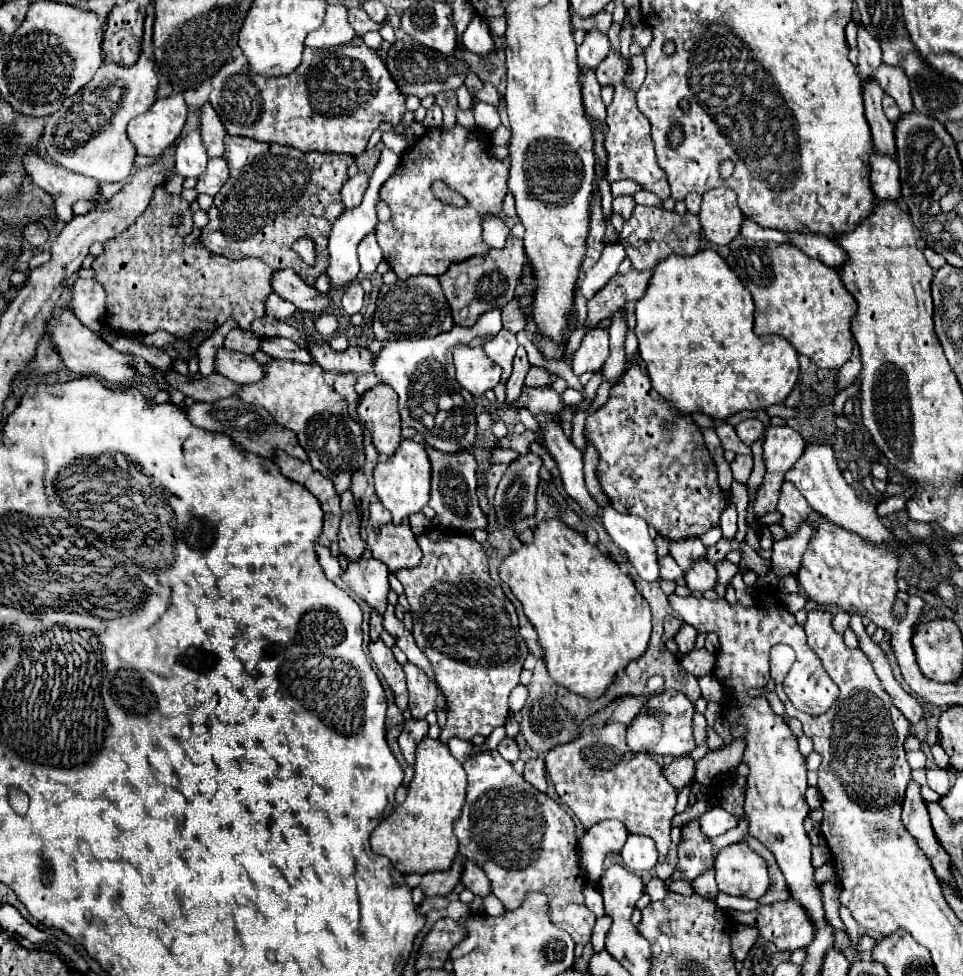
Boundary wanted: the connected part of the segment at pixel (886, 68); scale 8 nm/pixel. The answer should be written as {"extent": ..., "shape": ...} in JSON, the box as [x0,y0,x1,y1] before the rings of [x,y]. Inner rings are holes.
{"extent":[876,62,912,114],"shape":[[[882,62],[878,72],[876,72],[876,80],[880,82],[882,90],[888,92],[896,100],[902,114],[912,112],[912,98],[910,98],[908,78],[906,78],[906,74],[900,66],[890,66],[890,64]]]}

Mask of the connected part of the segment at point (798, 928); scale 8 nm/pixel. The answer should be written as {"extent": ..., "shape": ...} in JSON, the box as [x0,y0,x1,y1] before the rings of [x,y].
{"extent":[726,898,814,950],"shape":[[[794,898],[784,900],[784,902],[776,902],[776,904],[766,904],[756,908],[754,912],[738,912],[738,910],[726,910],[728,916],[732,918],[732,922],[736,924],[746,924],[752,926],[760,932],[760,936],[764,936],[766,940],[770,940],[774,946],[778,946],[780,950],[796,950],[796,948],[806,948],[812,938],[814,938],[814,922],[810,920],[810,914],[806,912],[806,908],[802,908],[800,902],[796,902]]]}

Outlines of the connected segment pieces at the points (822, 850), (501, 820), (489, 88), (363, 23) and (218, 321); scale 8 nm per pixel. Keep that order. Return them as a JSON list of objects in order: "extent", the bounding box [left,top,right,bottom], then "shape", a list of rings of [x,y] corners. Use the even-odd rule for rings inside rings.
[{"extent":[812,840,830,868],"shape":[[[820,840],[818,846],[812,848],[812,866],[814,868],[820,868],[822,864],[826,864],[830,860],[830,852],[828,852],[828,846],[824,840]]]},{"extent":[454,750,596,944],"shape":[[[496,750],[484,752],[482,756],[468,760],[464,764],[464,770],[468,776],[468,794],[462,814],[454,822],[454,834],[460,842],[460,854],[466,856],[470,862],[476,862],[476,866],[480,866],[486,872],[492,892],[502,900],[506,910],[518,908],[526,892],[532,890],[542,892],[550,898],[550,912],[554,924],[566,930],[576,944],[588,944],[596,916],[584,906],[584,898],[582,898],[584,878],[578,878],[580,874],[578,854],[576,854],[578,840],[576,840],[572,816],[550,796],[534,790],[534,786],[530,786],[514,770],[514,766],[506,762]]]},{"extent":[478,84,500,108],"shape":[[[484,84],[484,88],[478,92],[478,100],[488,102],[488,104],[492,104],[496,108],[500,106],[500,96],[498,96],[498,92],[496,92],[496,88],[492,84]]]},{"extent":[348,6,382,36],"shape":[[[360,6],[348,8],[348,22],[352,24],[352,28],[356,30],[358,36],[362,36],[362,34],[368,32],[368,30],[380,30],[380,26],[382,26],[382,24],[372,22],[372,20],[368,18],[368,14],[366,14]]]},{"extent":[92,186,270,360],"shape":[[[164,186],[154,192],[150,206],[142,212],[142,216],[126,228],[116,238],[104,242],[104,252],[94,260],[92,268],[96,270],[96,280],[106,290],[106,320],[108,326],[118,336],[130,334],[152,334],[156,330],[166,330],[178,338],[174,344],[186,360],[190,358],[190,350],[184,340],[200,330],[216,330],[220,328],[228,316],[236,318],[238,328],[250,330],[252,320],[264,316],[264,302],[270,290],[270,266],[258,262],[258,258],[244,258],[244,260],[230,260],[222,258],[220,254],[210,254],[200,242],[186,246],[182,240],[192,232],[192,212],[190,204],[182,196],[168,196]],[[174,216],[180,216],[180,224],[174,224]]]}]

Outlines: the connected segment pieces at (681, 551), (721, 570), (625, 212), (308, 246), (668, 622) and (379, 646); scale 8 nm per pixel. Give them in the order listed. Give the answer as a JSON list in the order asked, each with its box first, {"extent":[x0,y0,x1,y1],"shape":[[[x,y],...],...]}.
[{"extent":[670,538,706,570],"shape":[[[688,538],[670,542],[670,556],[678,562],[682,570],[690,570],[692,562],[696,558],[702,558],[706,554],[706,546],[700,542],[700,538]]]},{"extent":[716,560,738,584],"shape":[[[724,560],[724,562],[716,564],[716,570],[718,570],[718,584],[730,584],[730,580],[738,568],[736,568],[736,564]]]},{"extent":[612,196,636,218],"shape":[[[620,196],[620,198],[614,198],[614,202],[612,202],[612,210],[618,212],[622,218],[630,218],[634,206],[636,206],[636,202],[632,196]]]},{"extent":[294,238,316,264],"shape":[[[302,238],[302,240],[298,240],[296,244],[294,244],[294,250],[298,252],[298,256],[306,262],[306,264],[314,264],[314,260],[316,260],[316,256],[314,256],[314,244],[308,240],[308,238]]]},{"extent":[662,616,682,642],"shape":[[[666,616],[666,618],[664,618],[664,636],[662,636],[662,640],[666,642],[666,640],[674,638],[676,632],[678,632],[678,628],[680,628],[680,624],[682,624],[680,618],[676,618],[676,616]]]},{"extent":[368,640,408,710],"shape":[[[382,640],[370,642],[368,648],[370,648],[370,656],[372,656],[378,672],[384,676],[390,690],[394,692],[396,706],[400,710],[406,710],[406,706],[408,706],[408,690],[406,690],[406,680],[404,680],[402,666],[396,662],[396,658],[392,656],[392,650],[388,646],[384,646]]]}]

